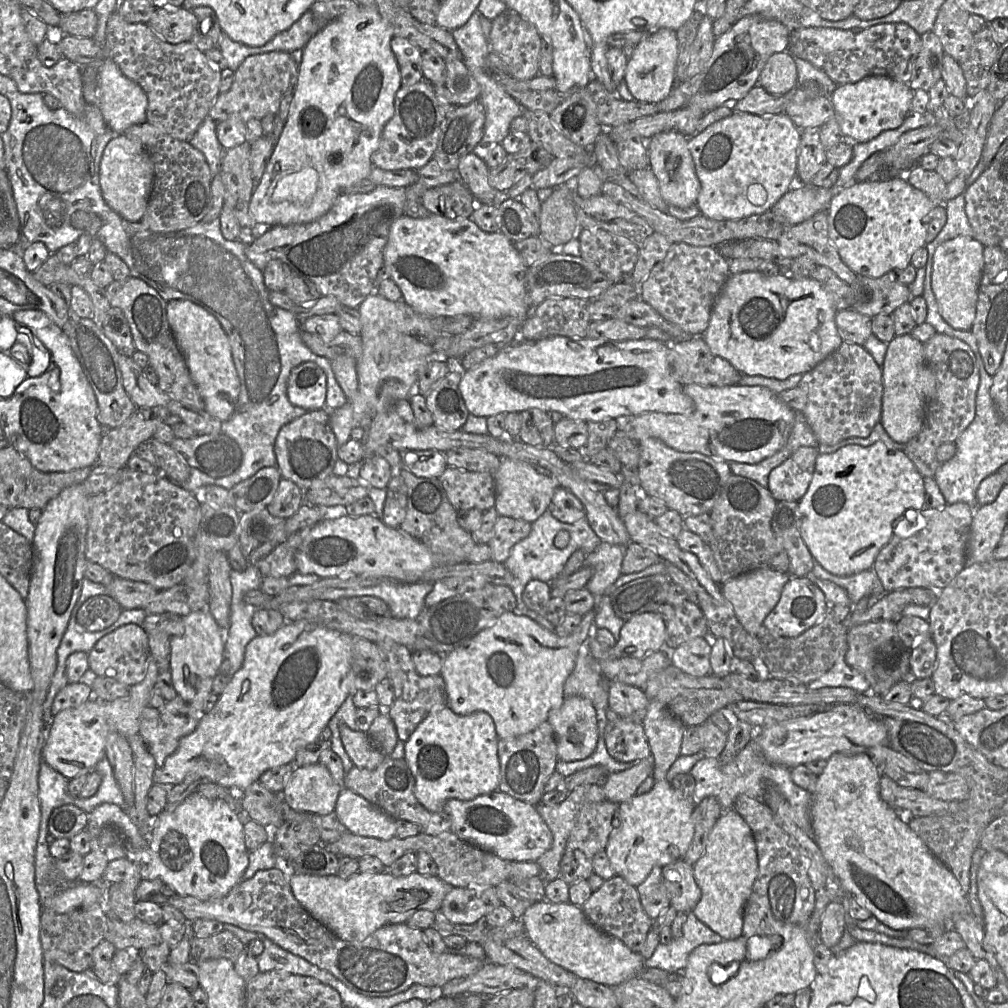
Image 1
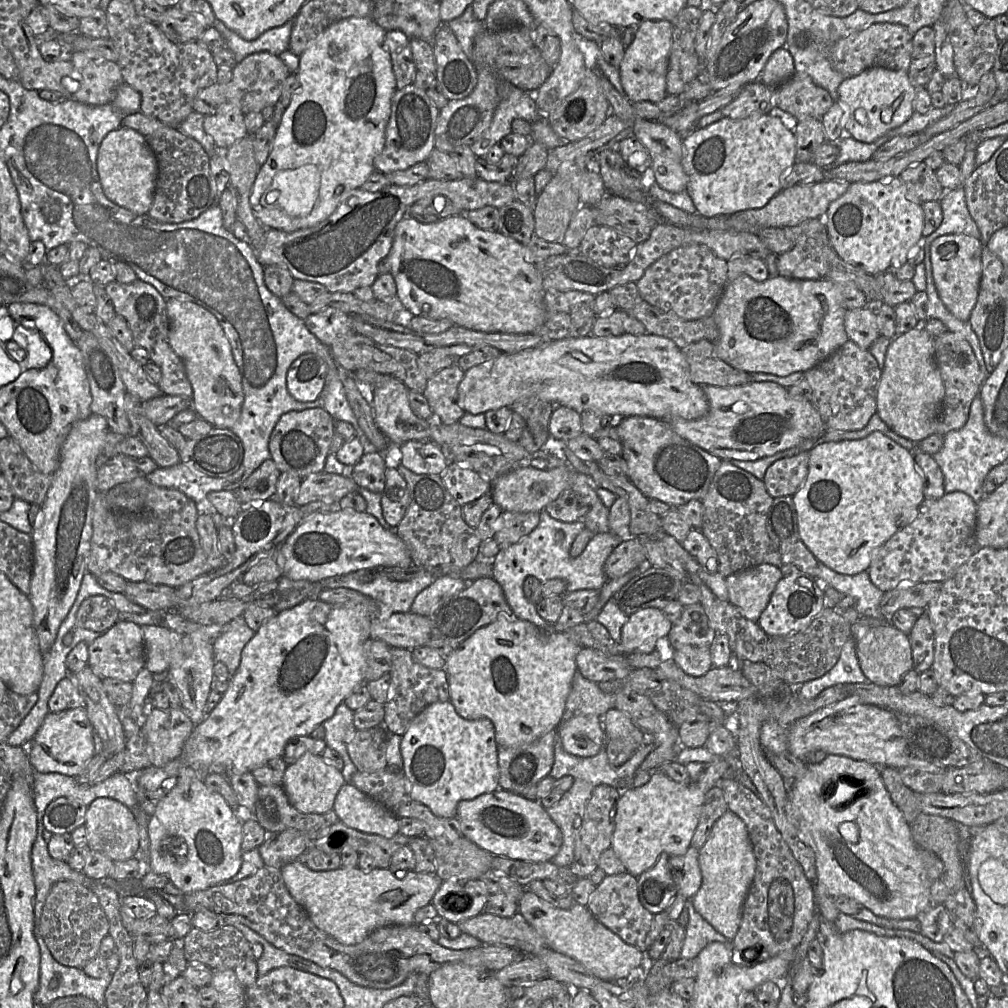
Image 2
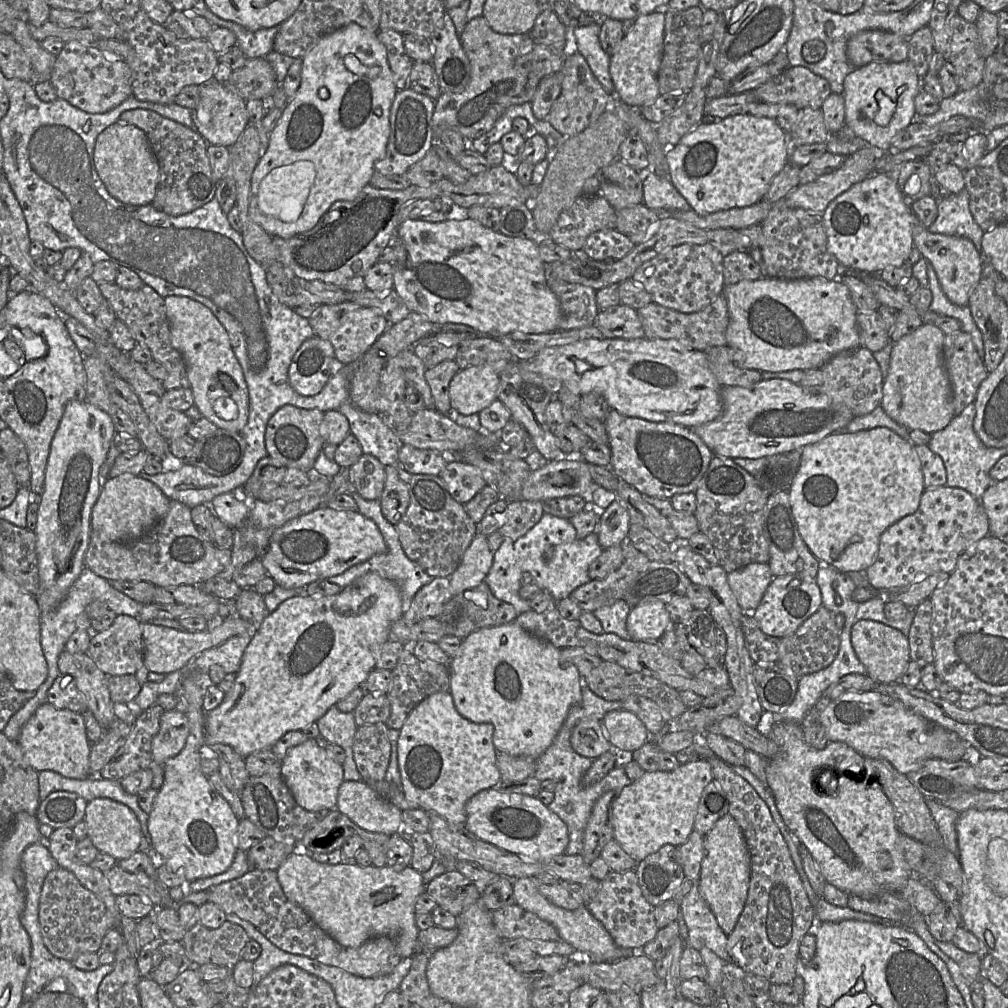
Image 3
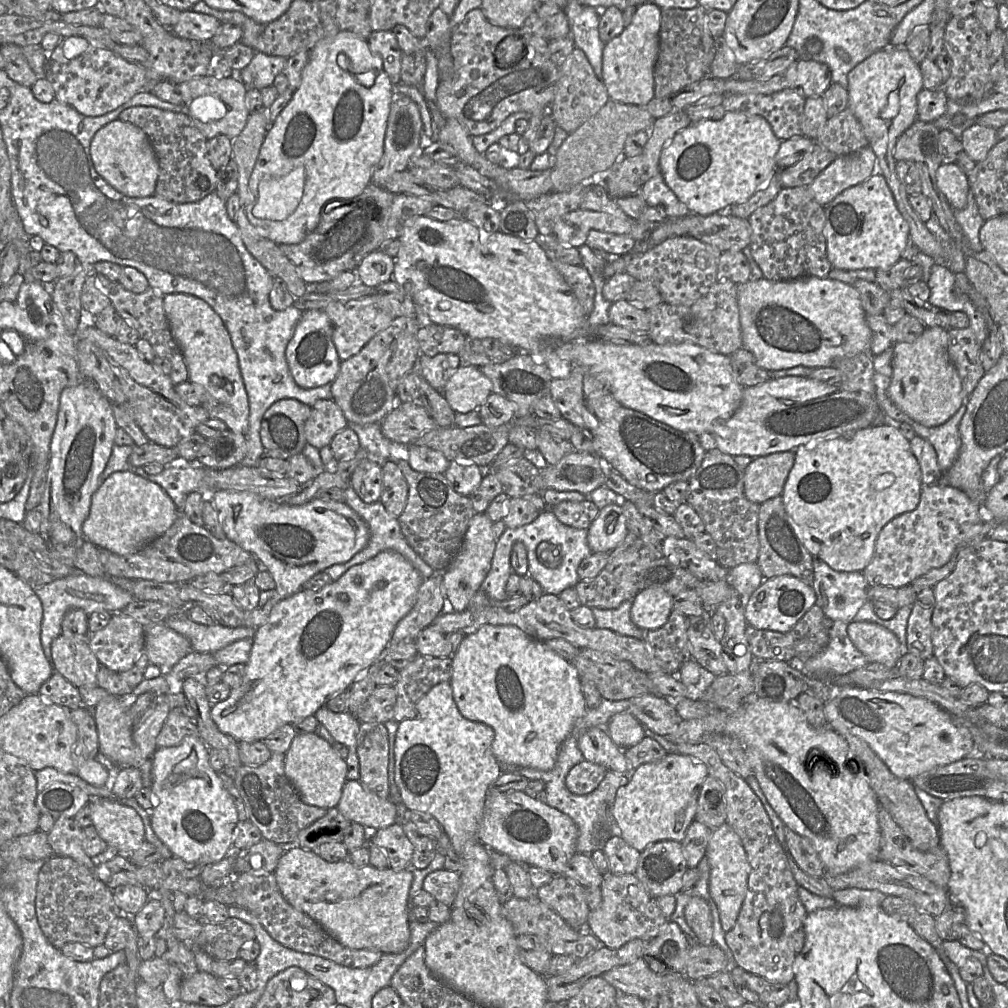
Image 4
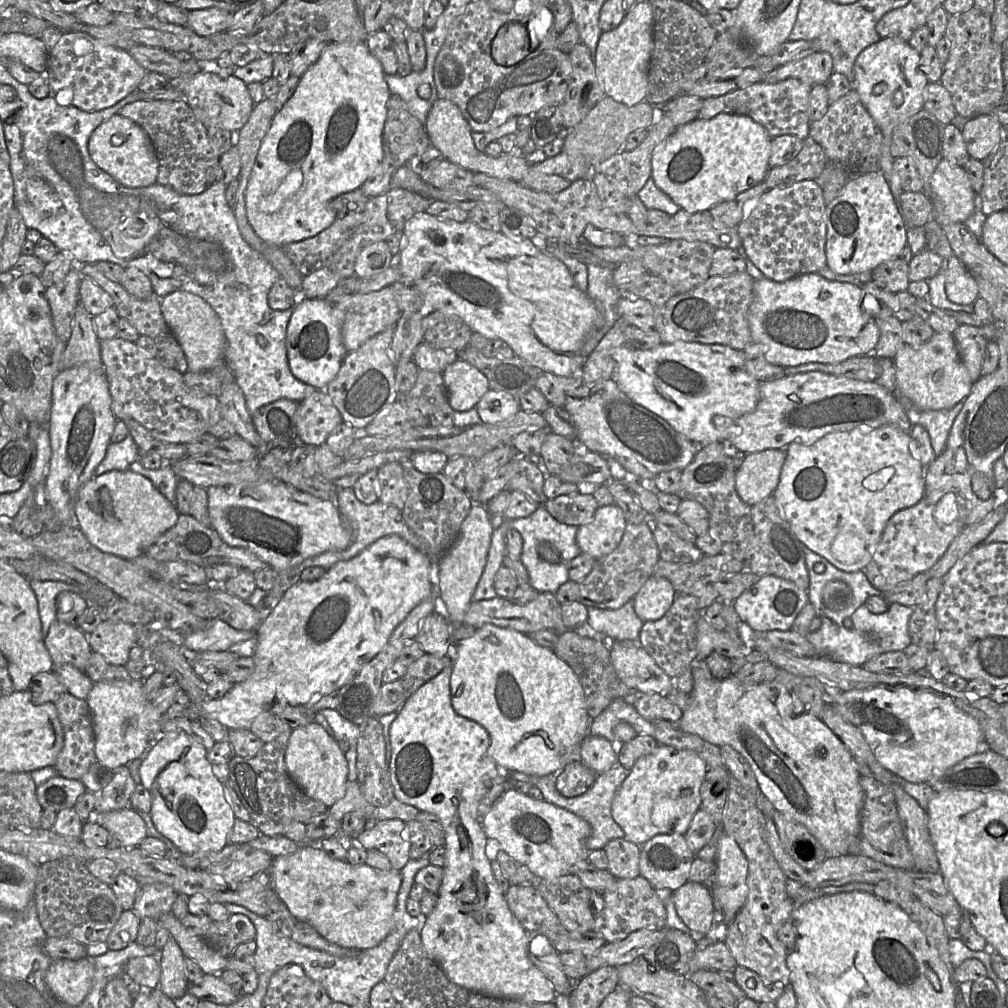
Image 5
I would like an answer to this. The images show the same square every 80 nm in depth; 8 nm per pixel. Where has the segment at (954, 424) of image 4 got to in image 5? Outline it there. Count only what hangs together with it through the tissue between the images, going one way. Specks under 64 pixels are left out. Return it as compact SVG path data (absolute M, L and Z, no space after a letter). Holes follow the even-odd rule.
M908 398L898 399L911 424L921 425L928 431L935 455L941 455L946 448L951 427L964 406L964 400L946 410L921 410Z

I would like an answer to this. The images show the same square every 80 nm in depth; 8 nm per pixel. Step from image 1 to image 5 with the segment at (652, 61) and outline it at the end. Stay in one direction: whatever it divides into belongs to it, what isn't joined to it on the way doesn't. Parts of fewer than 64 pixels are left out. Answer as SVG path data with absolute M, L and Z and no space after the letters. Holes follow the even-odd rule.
M639 1L614 30L602 32L594 57L598 80L606 96L627 106L645 101L648 69L654 49L654 19L649 1Z

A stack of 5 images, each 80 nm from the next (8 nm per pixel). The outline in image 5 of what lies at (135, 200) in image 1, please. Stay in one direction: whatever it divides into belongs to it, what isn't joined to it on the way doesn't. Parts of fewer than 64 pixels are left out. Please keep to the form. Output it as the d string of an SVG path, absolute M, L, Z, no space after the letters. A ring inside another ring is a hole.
M119 113L92 132L88 141L88 152L101 170L123 186L141 188L157 183L158 159L148 134L134 121Z

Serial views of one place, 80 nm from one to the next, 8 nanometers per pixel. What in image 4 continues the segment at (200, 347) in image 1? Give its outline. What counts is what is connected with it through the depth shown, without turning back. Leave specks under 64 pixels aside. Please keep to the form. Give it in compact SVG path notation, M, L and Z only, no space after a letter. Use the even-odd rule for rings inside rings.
M172 293L163 296L163 309L172 337L184 356L189 372L188 380L200 384L205 390L201 406L207 410L209 418L220 419L227 425L228 430L245 435L249 422L248 395L240 373L237 354L222 319L204 300L190 294Z

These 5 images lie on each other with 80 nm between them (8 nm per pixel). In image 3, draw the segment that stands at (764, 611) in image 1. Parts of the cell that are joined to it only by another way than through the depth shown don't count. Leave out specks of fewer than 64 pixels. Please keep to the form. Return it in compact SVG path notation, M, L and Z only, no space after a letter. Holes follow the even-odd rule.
M751 563L727 575L745 615L753 616L774 576L768 563Z

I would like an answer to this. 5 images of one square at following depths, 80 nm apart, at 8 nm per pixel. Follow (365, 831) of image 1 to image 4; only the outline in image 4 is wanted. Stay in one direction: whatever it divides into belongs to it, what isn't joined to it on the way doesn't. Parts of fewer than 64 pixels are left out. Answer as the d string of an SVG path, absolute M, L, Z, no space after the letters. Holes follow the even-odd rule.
M347 780L336 808L350 822L363 825L368 831L386 828L400 821L401 806L369 791L360 781Z

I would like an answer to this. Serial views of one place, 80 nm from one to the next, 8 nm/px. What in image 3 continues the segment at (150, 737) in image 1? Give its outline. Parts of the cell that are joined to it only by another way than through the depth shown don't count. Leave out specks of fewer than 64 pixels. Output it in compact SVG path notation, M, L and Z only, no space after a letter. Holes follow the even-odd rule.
M165 710L160 718L160 729L152 741L153 760L163 765L164 762L179 754L186 744L190 732L189 720L186 713L178 710Z

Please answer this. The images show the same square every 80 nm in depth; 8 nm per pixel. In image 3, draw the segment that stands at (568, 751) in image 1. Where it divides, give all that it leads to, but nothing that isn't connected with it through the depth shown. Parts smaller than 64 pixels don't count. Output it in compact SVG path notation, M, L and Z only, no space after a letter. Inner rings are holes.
M581 720L574 727L570 744L581 756L596 759L607 751L614 750L609 742L602 721Z

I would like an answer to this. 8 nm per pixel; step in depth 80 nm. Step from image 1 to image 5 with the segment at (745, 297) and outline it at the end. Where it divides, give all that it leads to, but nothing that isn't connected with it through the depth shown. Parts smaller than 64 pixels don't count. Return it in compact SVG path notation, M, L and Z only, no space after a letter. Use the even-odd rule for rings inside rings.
M819 273L784 282L755 280L748 312L752 343L762 344L767 362L785 367L807 363L836 364L850 357L872 354L880 338L876 317L865 312L861 286L829 281Z

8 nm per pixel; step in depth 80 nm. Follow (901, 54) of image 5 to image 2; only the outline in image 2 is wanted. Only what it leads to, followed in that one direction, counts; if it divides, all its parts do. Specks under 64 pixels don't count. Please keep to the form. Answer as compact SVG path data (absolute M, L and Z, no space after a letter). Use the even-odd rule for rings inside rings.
M873 67L873 68L869 68L869 69L862 71L860 74L854 77L844 79L838 88L838 101L842 105L846 105L847 107L847 110L845 113L845 128L844 128L846 133L843 133L841 136L850 134L855 140L858 140L863 143L872 143L878 138L888 133L889 131L900 127L911 117L911 115L914 112L913 100L915 98L916 91L917 91L917 88L911 83L909 79L908 71L894 71L894 70L889 70L889 69L885 69L881 67ZM948 234L936 238L930 245L934 283L940 299L959 320L967 321L977 302L982 275L982 242L966 234Z

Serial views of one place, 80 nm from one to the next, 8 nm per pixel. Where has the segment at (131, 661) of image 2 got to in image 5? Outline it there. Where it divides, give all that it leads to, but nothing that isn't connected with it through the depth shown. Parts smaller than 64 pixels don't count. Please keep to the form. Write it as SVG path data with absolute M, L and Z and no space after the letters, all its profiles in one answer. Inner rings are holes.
M107 620L88 635L88 643L92 651L101 654L108 663L126 666L131 648L137 645L137 635L134 625L121 620Z

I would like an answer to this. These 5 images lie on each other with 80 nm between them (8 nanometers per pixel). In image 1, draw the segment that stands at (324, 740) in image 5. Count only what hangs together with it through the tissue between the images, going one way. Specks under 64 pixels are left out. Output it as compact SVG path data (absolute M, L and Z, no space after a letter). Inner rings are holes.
M321 762L297 767L293 770L283 794L287 804L297 812L327 815L335 811L342 787L332 778L329 770Z

